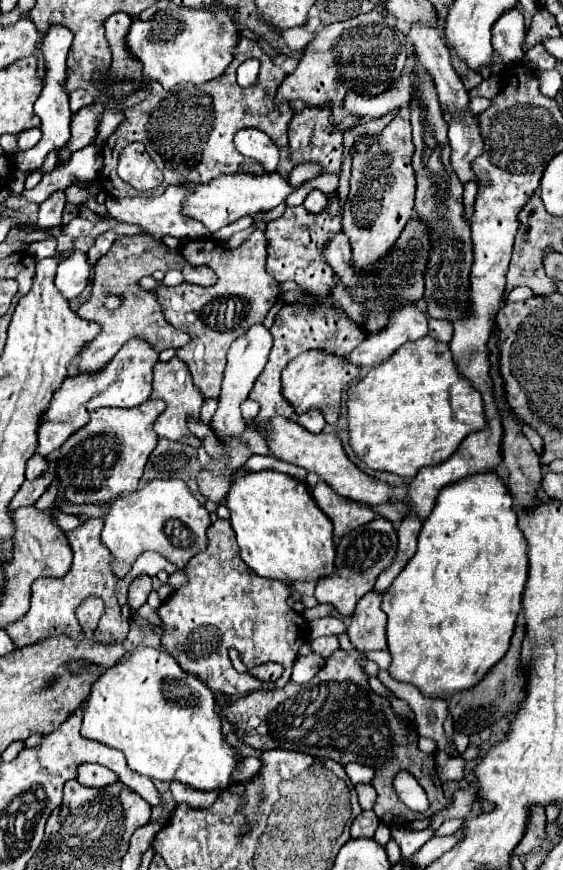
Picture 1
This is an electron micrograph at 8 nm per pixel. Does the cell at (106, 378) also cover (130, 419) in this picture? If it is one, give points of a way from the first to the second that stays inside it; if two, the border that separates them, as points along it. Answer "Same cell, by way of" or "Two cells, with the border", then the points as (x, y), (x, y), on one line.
Two cells, with the border (75, 433), (88, 424), (91, 413), (97, 409), (103, 407), (132, 409), (134, 406), (140, 406), (140, 404), (151, 399)

